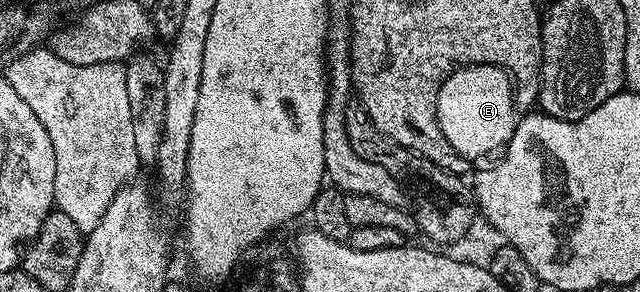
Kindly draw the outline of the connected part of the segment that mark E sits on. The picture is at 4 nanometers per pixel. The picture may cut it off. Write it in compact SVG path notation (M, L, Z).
M494 64L459 68L442 83L437 95L437 124L458 155L471 161L509 144L517 127L518 110L509 72Z

